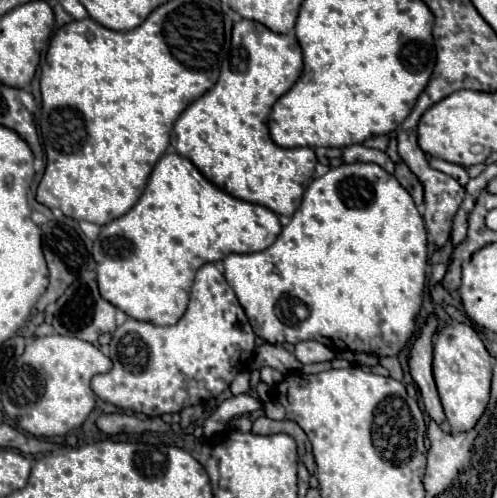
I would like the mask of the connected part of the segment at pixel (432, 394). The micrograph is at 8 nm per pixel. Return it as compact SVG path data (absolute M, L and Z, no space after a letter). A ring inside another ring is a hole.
M429 314L419 336L415 338L415 342L411 344L409 356L407 356L407 364L409 364L409 372L415 380L415 384L419 386L421 398L423 398L423 406L425 412L429 414L431 420L435 420L439 424L439 428L443 432L451 432L449 422L443 414L439 396L437 396L437 388L433 382L433 374L431 374L431 360L433 360L433 336L435 330L439 326L439 318L435 314Z

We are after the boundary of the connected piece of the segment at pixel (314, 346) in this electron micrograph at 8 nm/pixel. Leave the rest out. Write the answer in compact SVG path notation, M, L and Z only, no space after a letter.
M313 340L299 342L295 346L295 356L297 356L297 360L301 360L301 364L325 362L325 360L333 360L335 358L335 354L327 346L323 346L321 342L313 342Z

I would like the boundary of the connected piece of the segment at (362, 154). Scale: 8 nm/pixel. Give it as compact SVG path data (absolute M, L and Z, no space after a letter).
M355 144L355 146L345 148L343 150L343 160L345 162L375 162L383 170L387 170L389 174L393 174L393 168L395 168L395 164L391 162L391 158L385 152L373 150L373 148L365 148L361 144Z

